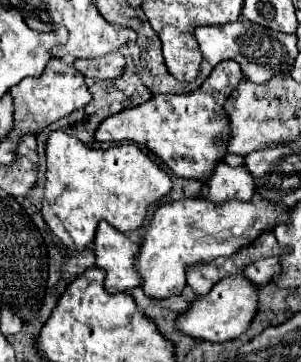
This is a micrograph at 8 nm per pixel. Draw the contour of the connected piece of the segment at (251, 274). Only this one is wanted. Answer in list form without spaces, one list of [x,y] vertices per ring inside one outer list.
[[[265,257],[255,261],[245,269],[245,277],[257,285],[269,283],[275,275],[281,273],[281,259],[279,257]]]

